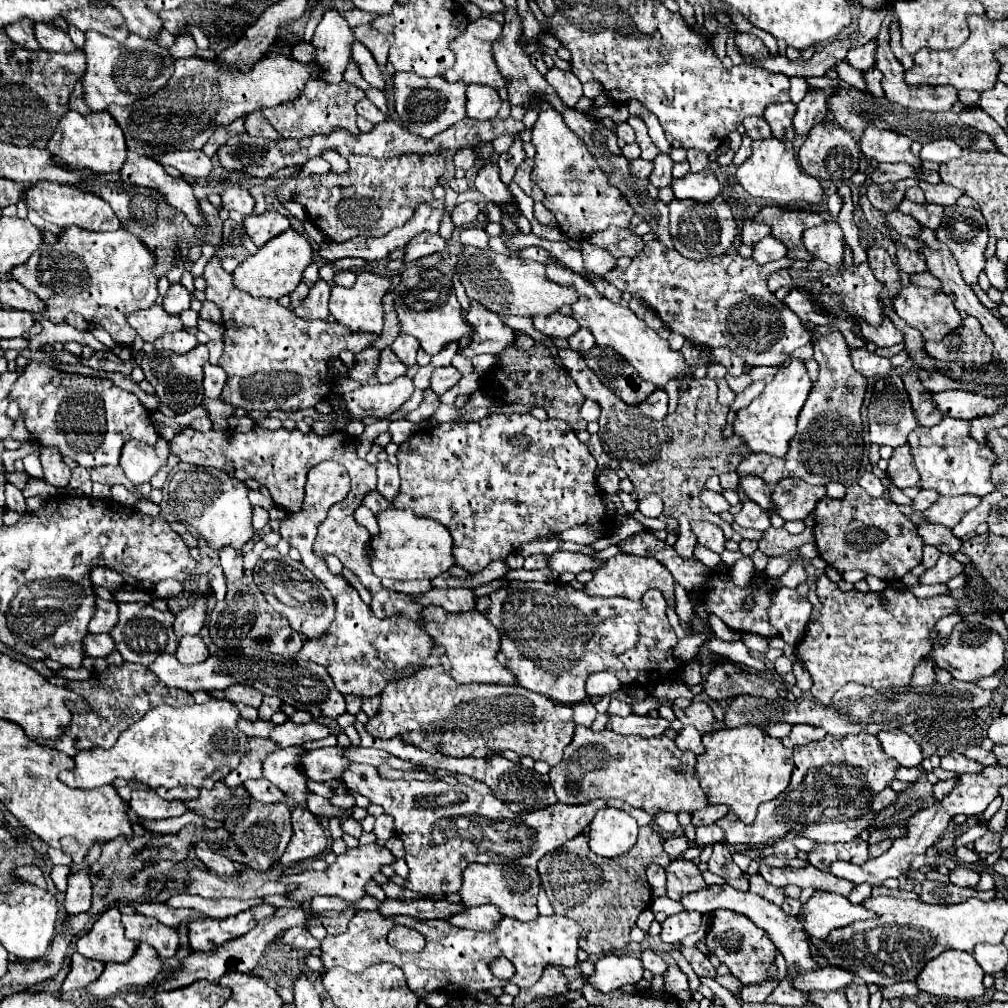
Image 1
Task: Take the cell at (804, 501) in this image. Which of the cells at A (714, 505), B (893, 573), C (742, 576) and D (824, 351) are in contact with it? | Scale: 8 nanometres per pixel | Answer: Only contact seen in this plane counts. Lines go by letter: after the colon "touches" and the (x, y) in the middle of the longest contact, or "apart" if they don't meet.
A: apart
B: touches (818, 502)
C: apart
D: touches (799, 478)

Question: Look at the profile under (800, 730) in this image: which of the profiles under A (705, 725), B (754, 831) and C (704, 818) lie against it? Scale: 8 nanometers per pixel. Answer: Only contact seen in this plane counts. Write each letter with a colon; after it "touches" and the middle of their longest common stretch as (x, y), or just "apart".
A: apart
B: touches (810, 742)
C: apart

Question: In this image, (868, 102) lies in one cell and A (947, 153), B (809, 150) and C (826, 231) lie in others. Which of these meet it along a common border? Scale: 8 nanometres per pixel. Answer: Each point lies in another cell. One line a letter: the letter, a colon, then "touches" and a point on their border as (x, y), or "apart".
A: touches (946, 137)
B: touches (844, 129)
C: apart

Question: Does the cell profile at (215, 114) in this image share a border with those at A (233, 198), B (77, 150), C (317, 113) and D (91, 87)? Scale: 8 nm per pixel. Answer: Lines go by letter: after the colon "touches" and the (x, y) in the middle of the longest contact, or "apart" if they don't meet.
A: apart
B: touches (120, 127)
C: touches (293, 99)
D: touches (149, 95)

